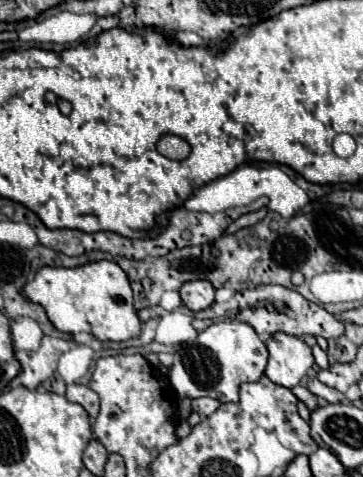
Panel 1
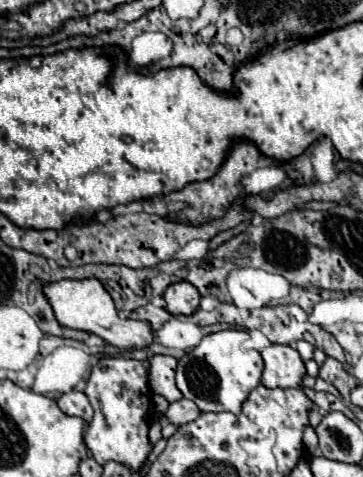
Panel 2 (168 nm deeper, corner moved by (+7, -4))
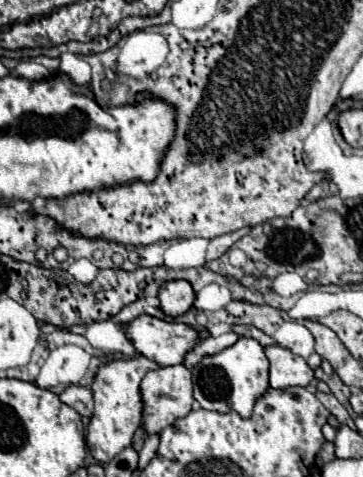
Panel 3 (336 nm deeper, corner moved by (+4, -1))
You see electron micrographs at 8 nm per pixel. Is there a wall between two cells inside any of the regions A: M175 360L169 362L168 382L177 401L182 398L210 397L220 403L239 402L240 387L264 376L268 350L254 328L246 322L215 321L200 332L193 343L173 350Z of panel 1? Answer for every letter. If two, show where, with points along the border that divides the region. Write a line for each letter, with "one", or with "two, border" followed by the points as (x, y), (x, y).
A: one

